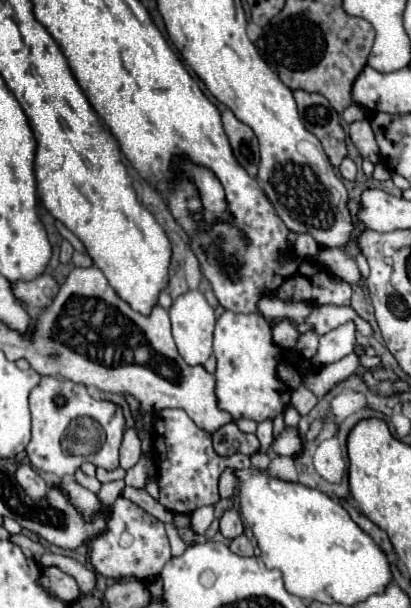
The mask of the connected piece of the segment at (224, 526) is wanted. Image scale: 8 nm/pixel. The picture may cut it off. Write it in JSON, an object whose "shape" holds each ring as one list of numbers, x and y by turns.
{"shape":[[236,509,224,511,224,515,220,517,220,533,228,539,234,539,234,537,242,535,242,519,240,519]]}

